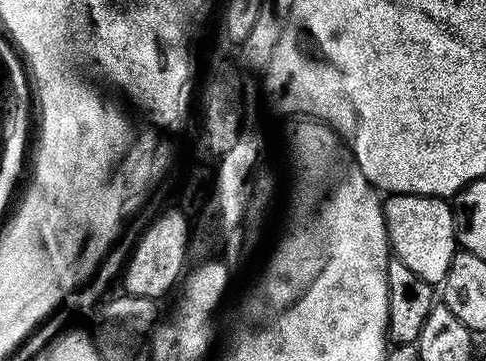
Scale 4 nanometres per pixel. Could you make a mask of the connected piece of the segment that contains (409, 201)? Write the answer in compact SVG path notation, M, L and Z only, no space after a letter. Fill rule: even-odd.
M396 193L383 201L387 239L394 260L405 263L413 275L438 286L449 271L457 252L455 210L444 198L416 193Z

